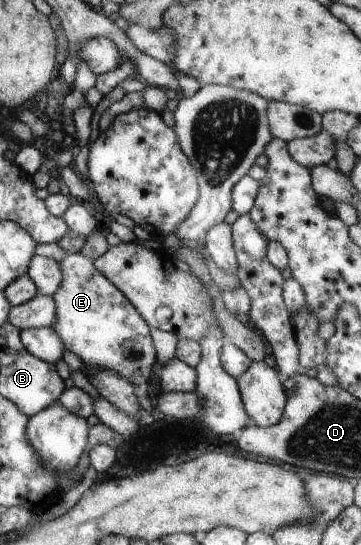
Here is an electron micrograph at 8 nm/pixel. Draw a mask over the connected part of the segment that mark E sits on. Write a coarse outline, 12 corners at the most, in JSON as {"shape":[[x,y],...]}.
{"shape":[[80,251],[53,329],[83,363],[148,387],[152,327]]}

